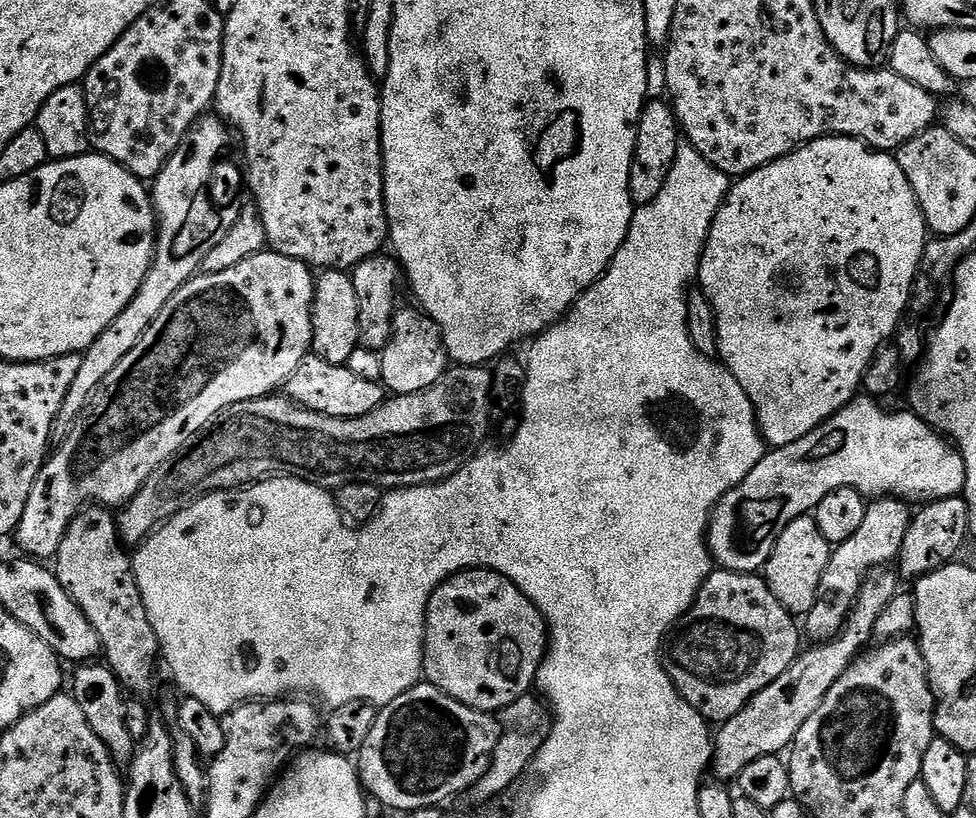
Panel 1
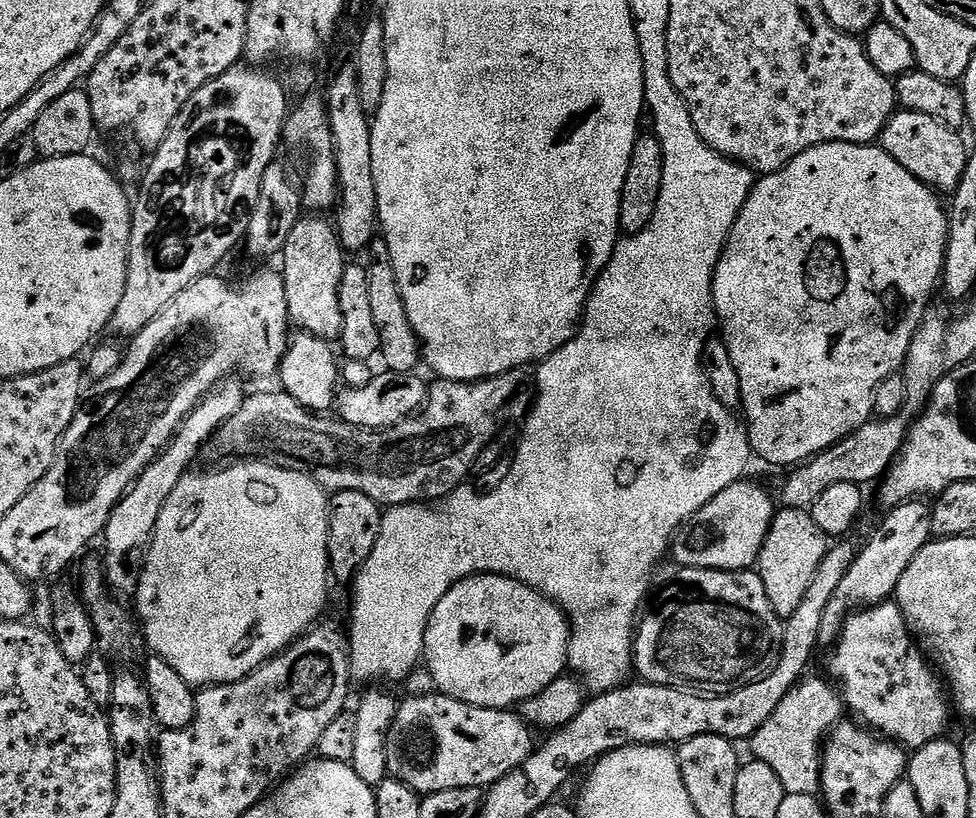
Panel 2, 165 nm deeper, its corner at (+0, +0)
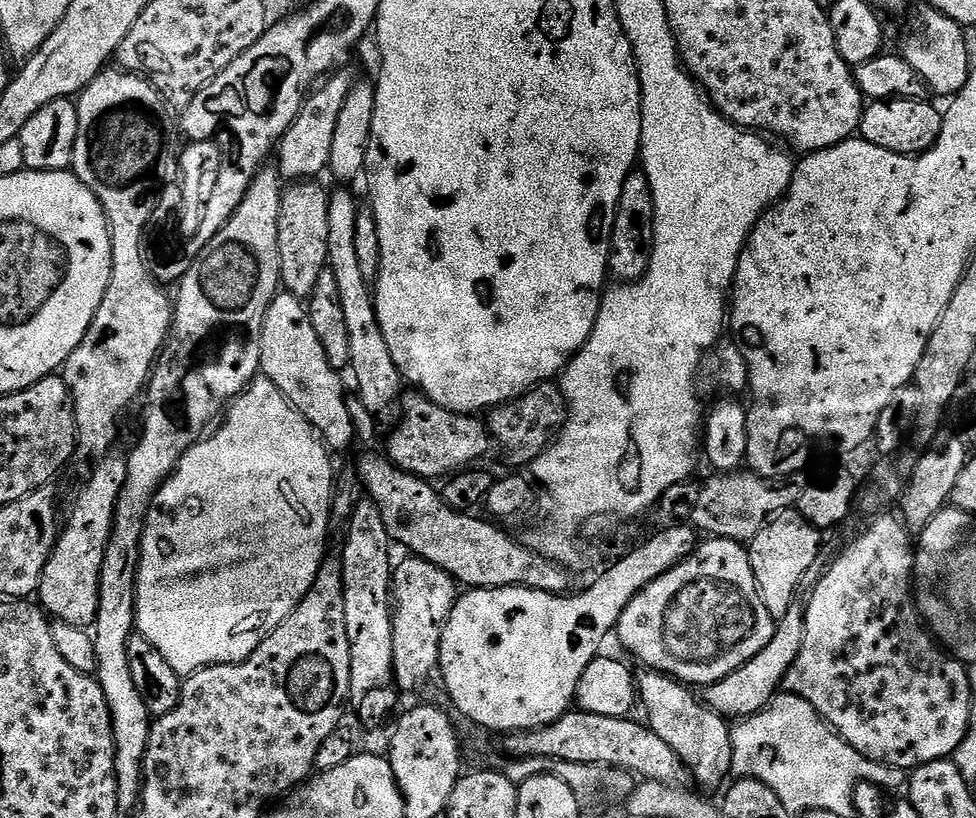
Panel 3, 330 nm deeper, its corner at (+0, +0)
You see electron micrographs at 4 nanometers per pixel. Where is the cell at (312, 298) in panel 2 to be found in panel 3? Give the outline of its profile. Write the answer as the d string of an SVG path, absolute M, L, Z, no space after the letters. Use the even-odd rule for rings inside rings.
M309 178L303 182L292 182L283 189L282 195L280 197L280 213L278 214L278 254L280 255L280 282L283 291L294 294L301 298L307 298L311 296L313 290L318 286L318 278L322 278L322 270L328 267L328 254L327 254L327 239L329 237L329 189L324 189L322 185L316 184L315 179Z

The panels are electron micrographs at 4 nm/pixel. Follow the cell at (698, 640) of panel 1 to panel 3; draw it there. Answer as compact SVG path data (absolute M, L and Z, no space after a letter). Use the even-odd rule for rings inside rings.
M708 538L705 541L705 544L704 541L697 543L696 549L682 562L678 562L678 566L674 566L669 572L662 574L662 578L650 582L641 592L636 593L635 598L626 606L626 610L622 610L620 621L617 622L614 629L614 636L620 639L621 646L634 659L641 660L645 669L661 672L663 676L670 676L673 680L679 680L681 684L689 686L716 684L722 678L726 678L726 674L734 674L734 670L738 670L738 666L746 666L746 662L750 662L750 658L754 658L754 654L759 654L770 642L770 638L774 638L777 621L770 614L770 610L766 610L766 606L762 602L760 591L754 578L754 570L750 566L747 547L738 540Z

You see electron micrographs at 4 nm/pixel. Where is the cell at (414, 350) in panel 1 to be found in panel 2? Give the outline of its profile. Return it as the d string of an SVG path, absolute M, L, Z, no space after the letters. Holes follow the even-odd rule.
M382 238L375 239L370 246L374 258L373 264L367 265L370 282L370 306L374 309L374 326L380 331L380 356L393 372L412 372L422 364L420 340L410 326L410 318L406 318L406 306L402 302L402 294L398 290L398 278L394 274L394 266L389 254L389 247Z

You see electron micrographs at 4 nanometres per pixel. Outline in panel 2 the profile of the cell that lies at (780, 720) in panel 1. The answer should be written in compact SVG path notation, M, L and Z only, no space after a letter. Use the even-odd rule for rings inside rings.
M923 499L908 500L883 513L884 521L872 532L872 537L856 553L856 560L850 566L842 586L834 590L830 606L826 606L826 615L822 618L820 642L824 646L835 645L849 615L861 608L891 601L896 595L898 582L906 574L906 566L914 562L918 550L922 550L932 535L932 504Z

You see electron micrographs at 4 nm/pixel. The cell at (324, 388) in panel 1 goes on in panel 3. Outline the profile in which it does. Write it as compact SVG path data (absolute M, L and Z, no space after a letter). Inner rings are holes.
M419 390L409 391L403 397L403 408L404 417L388 440L386 455L396 467L421 480L440 482L455 476L457 472L479 465L480 459L494 448L489 425L480 421L483 419L472 414L446 410Z

